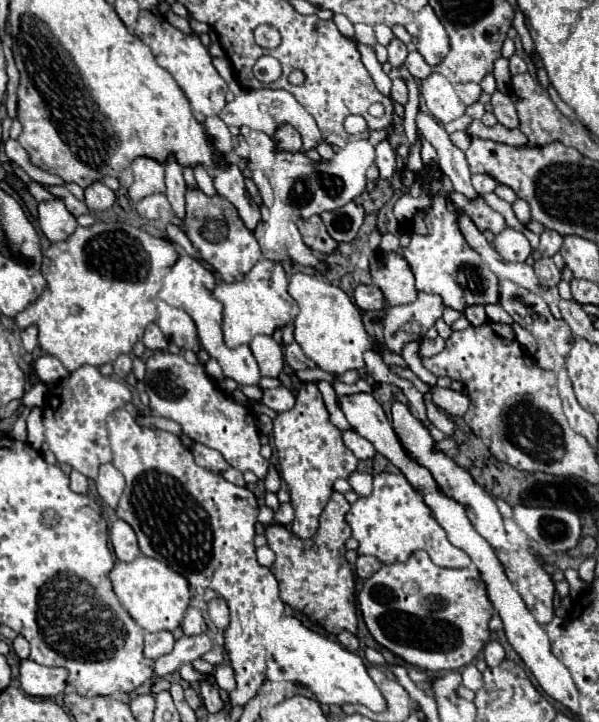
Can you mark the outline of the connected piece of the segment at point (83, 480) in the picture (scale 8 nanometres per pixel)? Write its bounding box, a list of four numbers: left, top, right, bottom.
[70,470,88,494]

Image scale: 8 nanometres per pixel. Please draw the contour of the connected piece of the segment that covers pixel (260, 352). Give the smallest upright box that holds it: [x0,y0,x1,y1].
[250,336,284,376]

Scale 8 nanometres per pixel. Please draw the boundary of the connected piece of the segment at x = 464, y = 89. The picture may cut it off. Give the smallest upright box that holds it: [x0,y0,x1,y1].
[454,82,482,106]

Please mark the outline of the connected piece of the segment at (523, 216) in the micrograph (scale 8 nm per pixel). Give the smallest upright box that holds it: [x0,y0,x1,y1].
[512,198,530,224]

